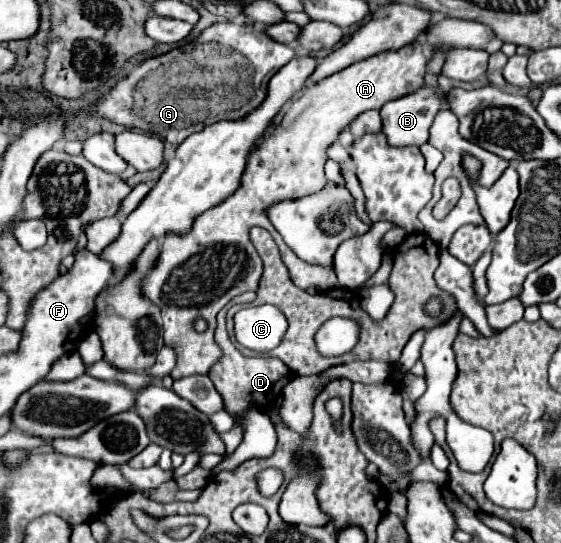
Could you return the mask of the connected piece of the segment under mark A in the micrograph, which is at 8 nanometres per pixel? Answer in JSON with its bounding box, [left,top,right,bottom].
[144,42,428,380]

